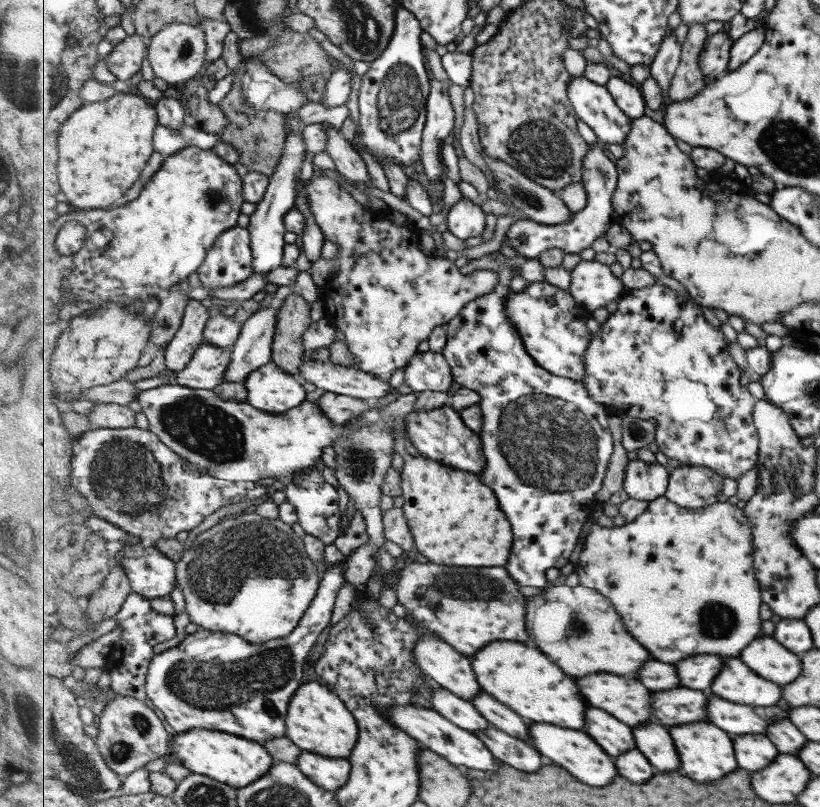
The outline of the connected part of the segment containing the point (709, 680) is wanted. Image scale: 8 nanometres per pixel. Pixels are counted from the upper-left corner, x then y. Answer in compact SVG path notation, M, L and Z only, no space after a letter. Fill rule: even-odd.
M701 654L697 658L687 658L685 662L676 662L683 686L693 690L707 690L717 680L724 668L725 657Z

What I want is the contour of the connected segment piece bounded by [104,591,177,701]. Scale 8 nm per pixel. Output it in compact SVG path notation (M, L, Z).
M133 591L127 600L123 603L121 610L114 617L117 628L123 629L121 642L117 642L117 646L113 648L109 662L111 666L105 666L104 670L111 676L111 690L115 691L119 697L131 696L136 699L147 700L146 694L146 678L149 667L152 664L153 648L157 644L173 640L177 636L177 626L175 626L175 617L160 614L157 612L151 601L143 595Z

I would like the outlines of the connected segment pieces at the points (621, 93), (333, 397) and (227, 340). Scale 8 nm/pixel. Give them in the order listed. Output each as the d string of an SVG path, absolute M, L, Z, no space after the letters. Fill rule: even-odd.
M612 76L605 85L625 114L628 114L632 119L641 118L645 114L647 104L640 88L617 76Z
M325 392L319 399L320 408L337 425L358 419L366 410L371 410L367 400L336 392Z
M224 312L213 313L208 320L204 337L207 343L221 348L233 347L240 337L242 326L232 316Z

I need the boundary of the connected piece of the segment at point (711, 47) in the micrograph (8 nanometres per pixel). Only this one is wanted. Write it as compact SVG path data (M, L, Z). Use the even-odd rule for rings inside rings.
M725 30L717 31L708 37L700 52L700 67L705 76L715 79L721 72L728 71L733 43L731 34Z

